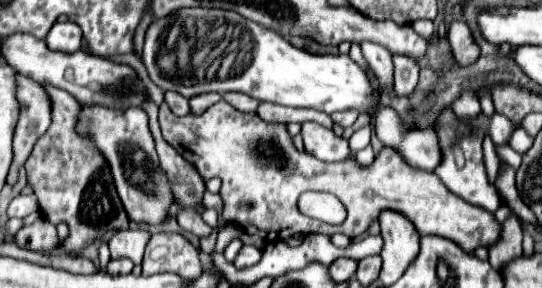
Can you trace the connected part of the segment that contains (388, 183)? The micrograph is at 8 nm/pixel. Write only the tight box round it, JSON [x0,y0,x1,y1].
[160,100,500,252]

